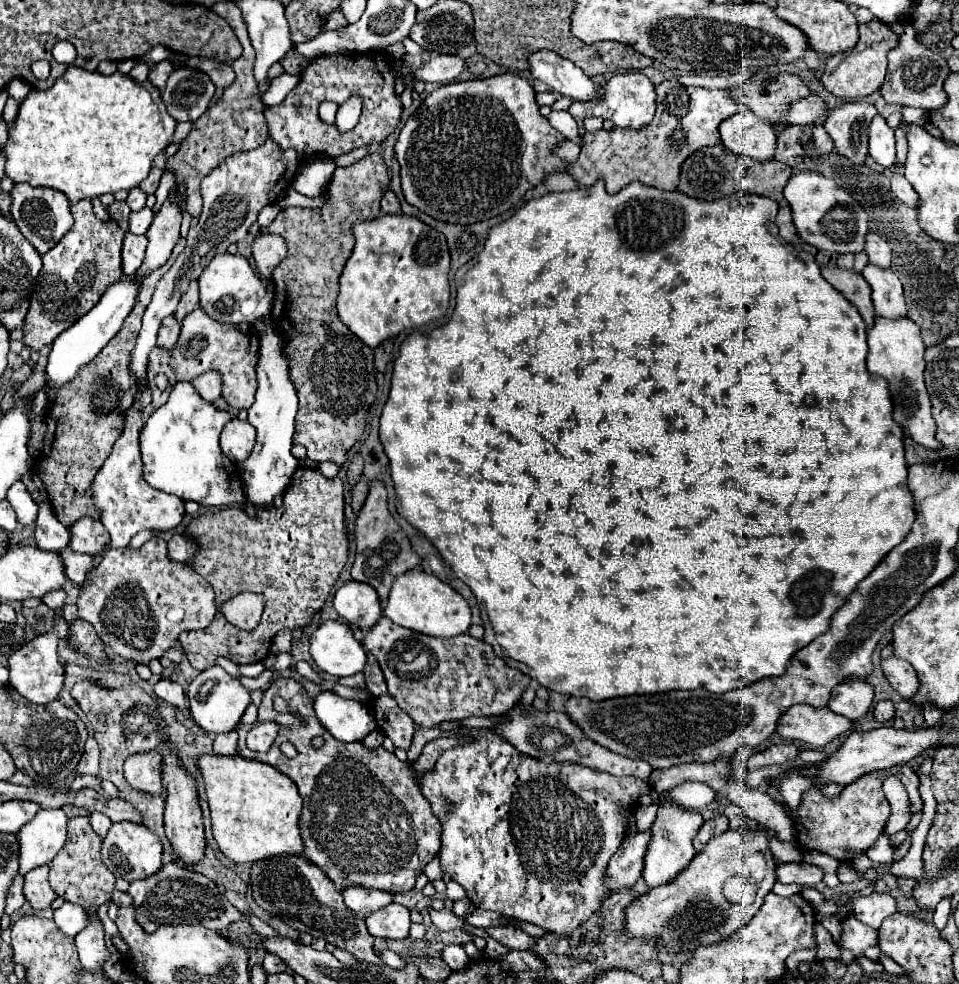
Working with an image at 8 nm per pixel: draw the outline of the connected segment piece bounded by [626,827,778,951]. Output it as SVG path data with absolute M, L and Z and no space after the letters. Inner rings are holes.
M758 827L728 829L712 837L678 879L648 891L626 909L626 933L640 939L652 937L658 943L666 943L668 949L692 951L694 945L710 945L738 931L756 915L776 883L778 865L770 851L772 835L774 831ZM736 879L756 885L756 897L744 897L744 889L738 889Z

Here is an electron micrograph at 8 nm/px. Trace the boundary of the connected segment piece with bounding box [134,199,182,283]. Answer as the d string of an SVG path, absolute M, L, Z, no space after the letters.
M168 199L148 229L150 243L146 249L146 259L142 267L134 273L134 281L142 283L154 269L162 267L168 261L174 245L180 239L180 221L182 221L182 213L178 205L174 205Z

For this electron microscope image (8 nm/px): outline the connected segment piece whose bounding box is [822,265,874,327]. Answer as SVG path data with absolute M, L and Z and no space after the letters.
M824 265L822 267L822 277L834 285L852 305L858 307L864 323L870 327L874 323L874 307L870 301L870 285L864 281L860 273L848 271L838 265Z

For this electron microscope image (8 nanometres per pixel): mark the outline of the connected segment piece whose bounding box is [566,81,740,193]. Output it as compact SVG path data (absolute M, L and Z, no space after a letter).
M664 81L656 85L658 107L652 123L642 129L622 129L596 131L582 135L582 151L578 159L566 169L580 187L590 187L596 179L606 181L606 191L616 193L632 181L652 185L666 191L676 191L680 181L680 169L686 157L694 151L720 143L718 127L720 123L738 111L738 103L726 91L704 89L704 87L684 87L678 81Z

